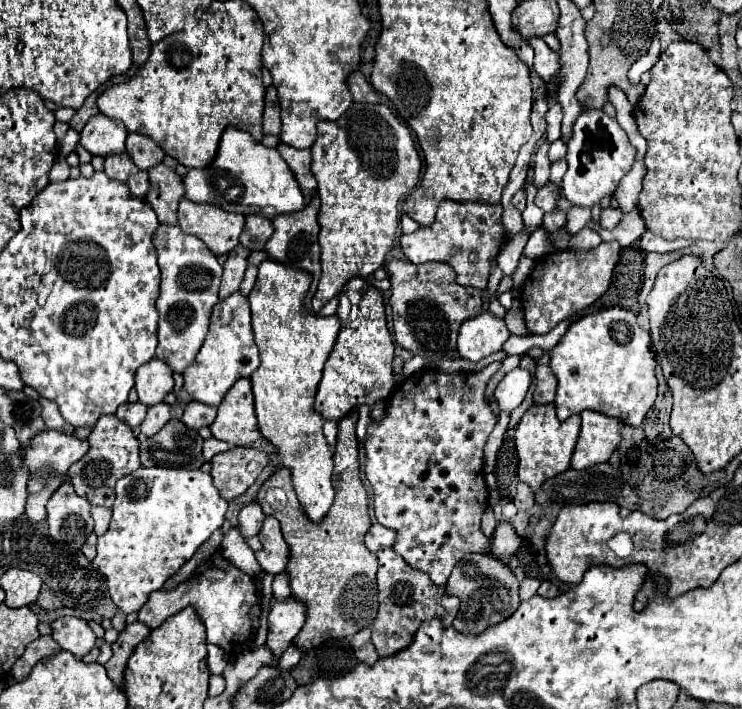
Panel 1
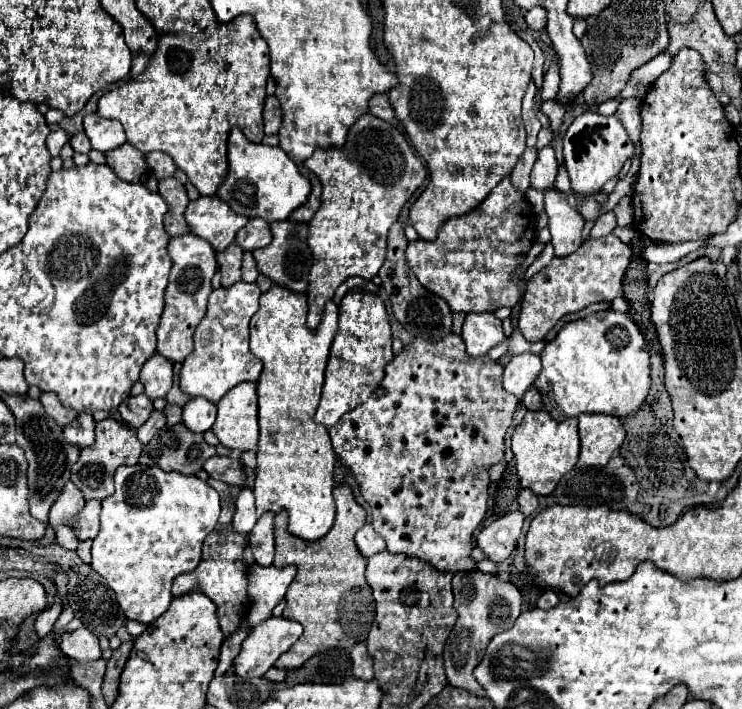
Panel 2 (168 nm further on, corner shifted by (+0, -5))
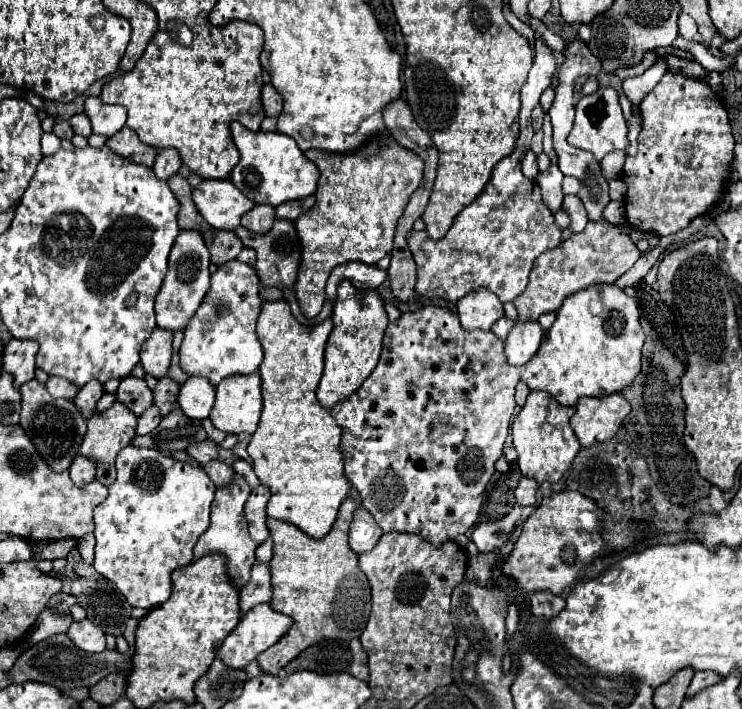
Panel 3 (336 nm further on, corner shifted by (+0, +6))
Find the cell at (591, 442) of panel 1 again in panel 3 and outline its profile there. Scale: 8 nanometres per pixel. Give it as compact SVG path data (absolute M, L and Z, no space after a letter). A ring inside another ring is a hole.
M621 394L605 398L583 396L575 406L575 414L571 416L571 428L581 446L589 448L613 438L629 410L631 406Z

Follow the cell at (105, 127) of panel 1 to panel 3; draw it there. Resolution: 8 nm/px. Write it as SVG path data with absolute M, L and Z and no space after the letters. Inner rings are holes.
M87 98L85 100L85 114L91 120L93 132L107 136L107 138L117 134L125 126L125 120L127 120L125 108L103 104L99 98Z

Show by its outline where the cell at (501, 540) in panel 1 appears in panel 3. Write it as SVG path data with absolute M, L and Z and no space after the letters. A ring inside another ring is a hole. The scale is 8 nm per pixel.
M515 504L507 516L503 516L499 520L481 522L473 530L471 540L475 542L479 552L491 552L495 548L503 548L503 544L509 540L509 536L519 520L521 520L521 506Z

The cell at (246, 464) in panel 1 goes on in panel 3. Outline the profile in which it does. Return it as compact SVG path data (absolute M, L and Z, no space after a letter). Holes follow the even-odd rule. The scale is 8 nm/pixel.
M203 440L203 442L191 444L187 448L187 454L195 458L199 464L207 464L209 460L217 460L217 444L213 440Z

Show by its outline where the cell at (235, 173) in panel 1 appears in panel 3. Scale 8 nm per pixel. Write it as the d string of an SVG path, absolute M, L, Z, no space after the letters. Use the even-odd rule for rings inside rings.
M241 122L231 124L231 134L235 146L241 154L239 164L233 168L229 180L255 204L279 206L289 200L299 200L315 192L319 170L317 166L305 158L293 138L281 132L251 132Z

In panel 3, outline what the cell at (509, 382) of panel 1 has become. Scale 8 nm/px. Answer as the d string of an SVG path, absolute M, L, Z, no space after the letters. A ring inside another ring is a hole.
M517 320L511 334L509 334L509 338L507 338L507 342L505 342L507 362L511 366L527 364L535 356L535 352L539 350L541 338L543 338L543 330L541 330L539 322L521 324Z

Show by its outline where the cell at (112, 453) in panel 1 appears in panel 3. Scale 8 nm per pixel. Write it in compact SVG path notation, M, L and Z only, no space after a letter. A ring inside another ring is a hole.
M115 402L111 408L97 412L89 418L87 422L87 434L81 442L79 452L85 458L91 458L95 462L95 480L101 482L103 486L111 486L115 482L115 456L119 454L121 448L129 446L135 438L135 428L137 428L137 416L133 416L133 412L129 412L129 408L125 408L123 404Z

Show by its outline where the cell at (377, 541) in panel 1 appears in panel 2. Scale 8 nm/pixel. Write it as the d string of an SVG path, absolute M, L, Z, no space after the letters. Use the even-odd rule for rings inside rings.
M365 523L357 535L355 535L355 543L357 543L357 549L361 551L361 555L365 557L371 557L375 553L381 553L385 551L385 541L373 531L373 527L369 523Z

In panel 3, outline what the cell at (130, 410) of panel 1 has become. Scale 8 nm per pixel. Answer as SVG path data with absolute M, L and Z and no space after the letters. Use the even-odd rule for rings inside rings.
M127 376L125 380L121 380L119 390L117 390L115 396L135 416L141 416L143 410L147 410L153 404L153 392L147 388L145 380L139 380L135 376Z

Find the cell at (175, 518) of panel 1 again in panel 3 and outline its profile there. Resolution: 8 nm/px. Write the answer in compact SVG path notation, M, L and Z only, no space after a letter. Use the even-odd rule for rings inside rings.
M129 446L117 456L117 480L109 486L109 496L95 508L95 562L93 568L111 580L133 608L151 610L161 606L171 594L171 574L193 558L193 548L209 526L209 508L215 498L215 484L203 468L179 462L151 448Z

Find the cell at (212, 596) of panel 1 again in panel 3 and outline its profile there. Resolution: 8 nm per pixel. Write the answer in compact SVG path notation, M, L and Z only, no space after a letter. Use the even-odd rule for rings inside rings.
M235 474L235 480L229 486L217 488L215 500L211 504L211 524L201 534L201 540L197 542L197 548L193 550L193 560L199 560L199 558L203 558L207 554L225 556L227 576L229 576L233 588L237 588L237 590L241 590L249 582L251 566L255 564L255 548L257 548L257 544L253 544L253 538L247 532L247 520L245 520L245 510L243 510L249 494L251 494L249 486L237 474Z

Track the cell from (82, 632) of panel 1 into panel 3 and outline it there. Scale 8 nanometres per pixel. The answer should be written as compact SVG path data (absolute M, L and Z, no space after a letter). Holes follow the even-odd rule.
M87 618L81 622L73 622L69 626L67 634L69 634L71 642L85 652L103 652L105 650L105 634L101 632L101 628L97 628Z

